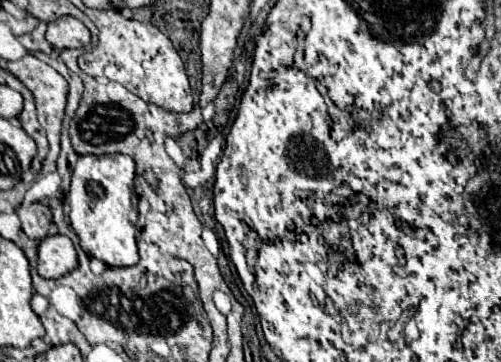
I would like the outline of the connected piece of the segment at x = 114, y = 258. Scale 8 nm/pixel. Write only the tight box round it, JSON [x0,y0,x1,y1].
[67,154,139,266]

